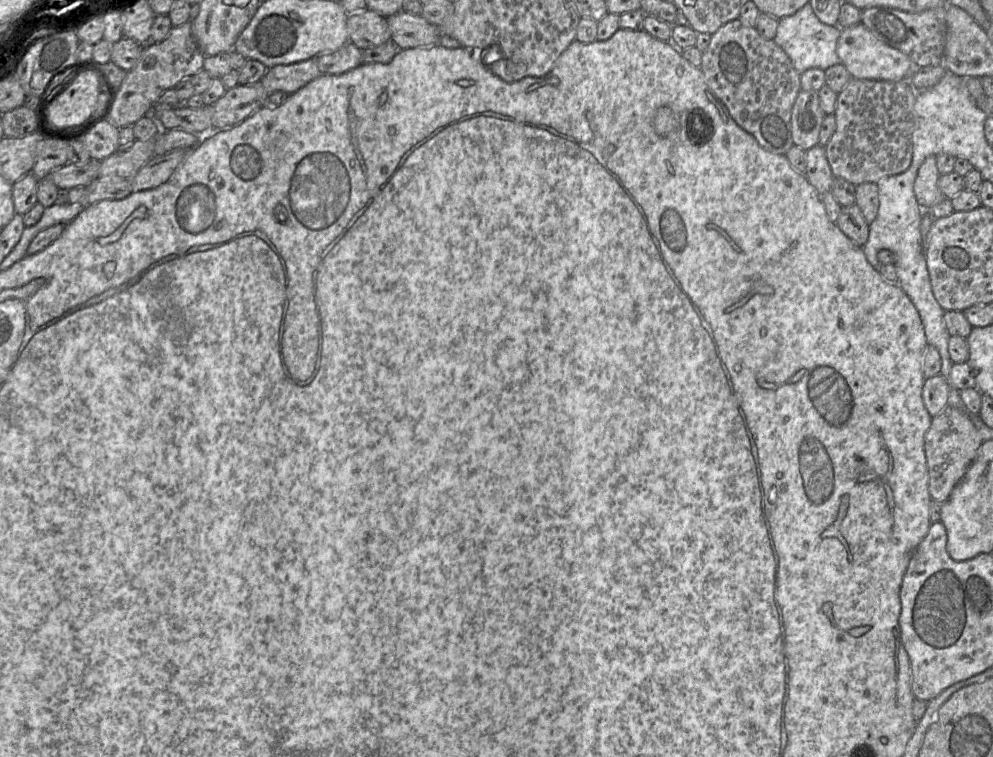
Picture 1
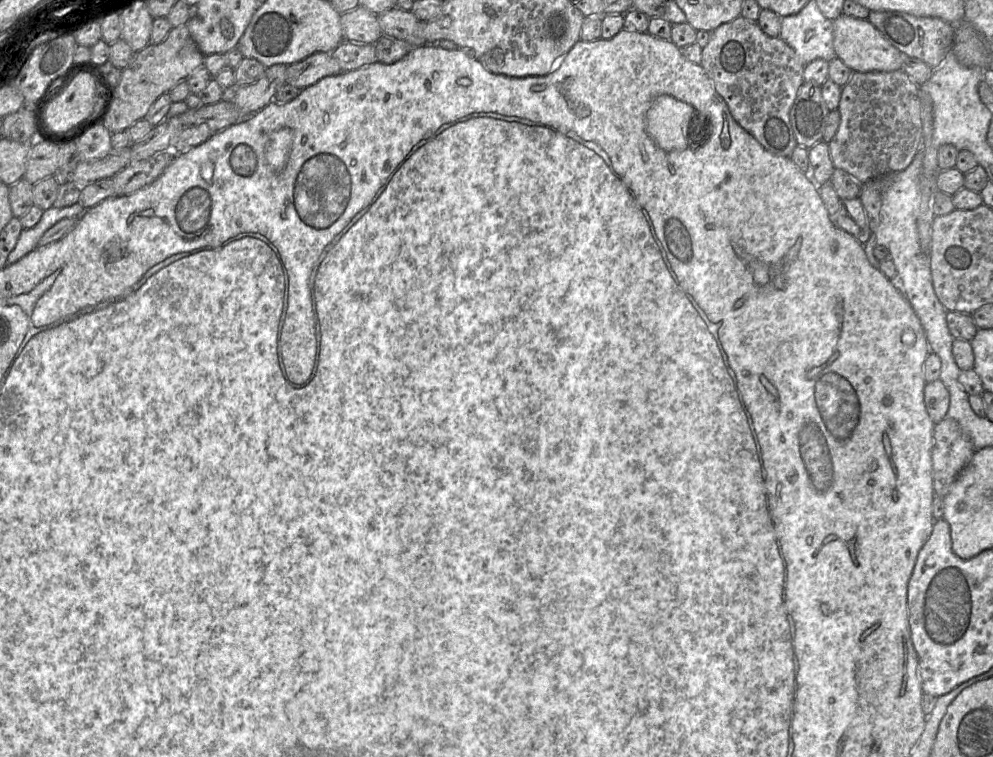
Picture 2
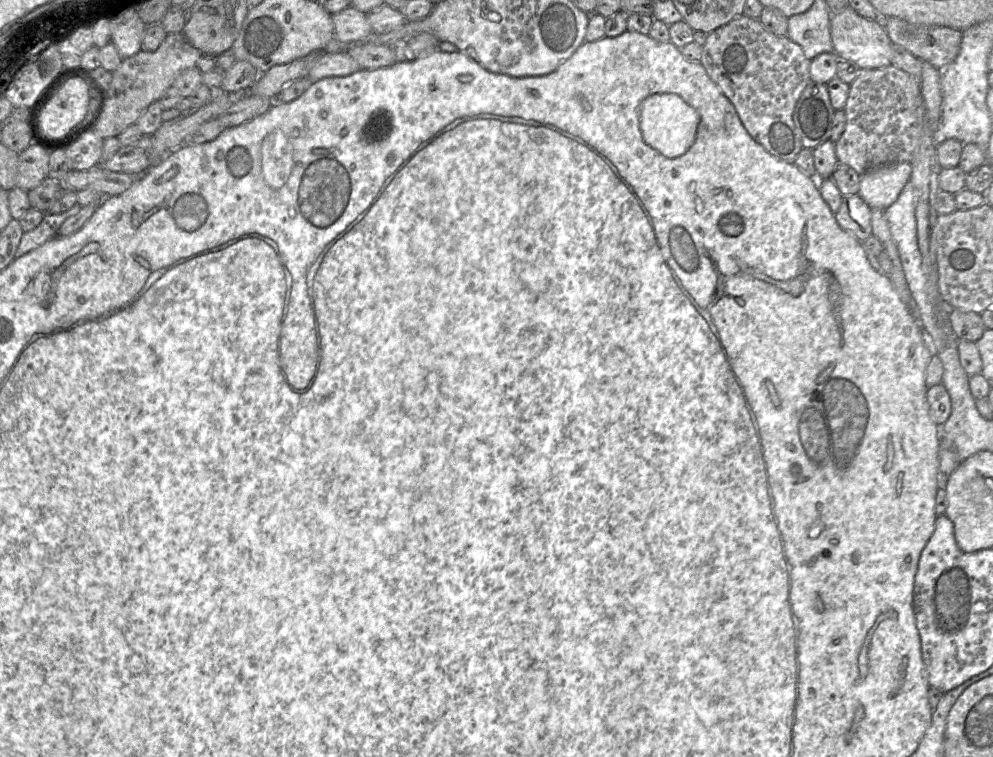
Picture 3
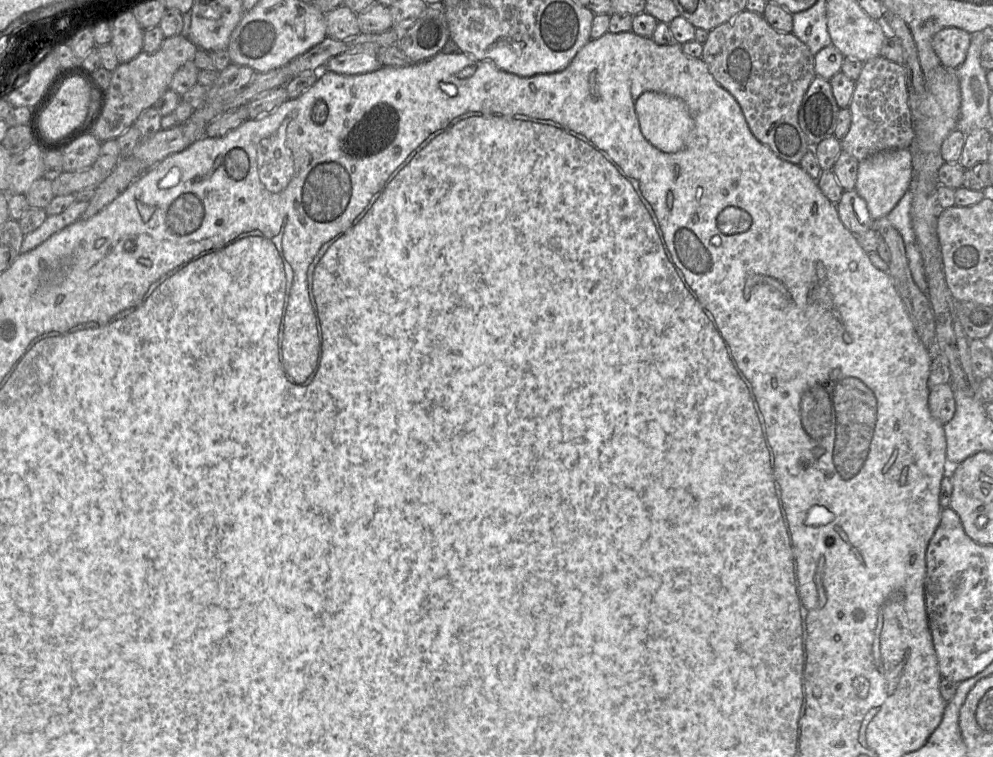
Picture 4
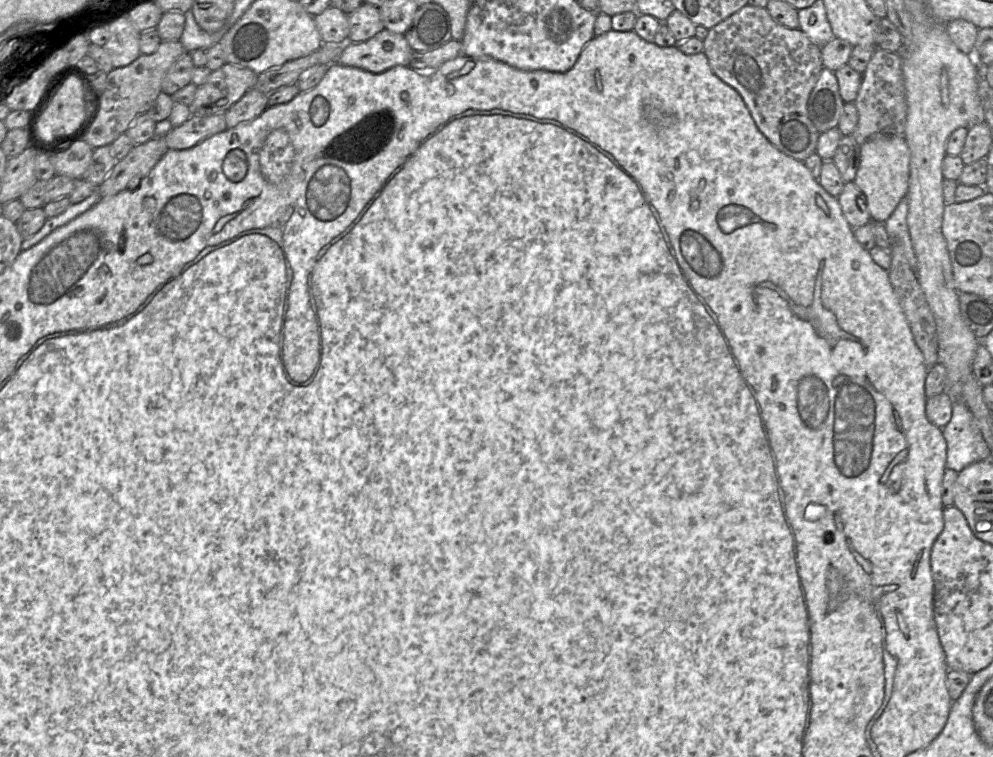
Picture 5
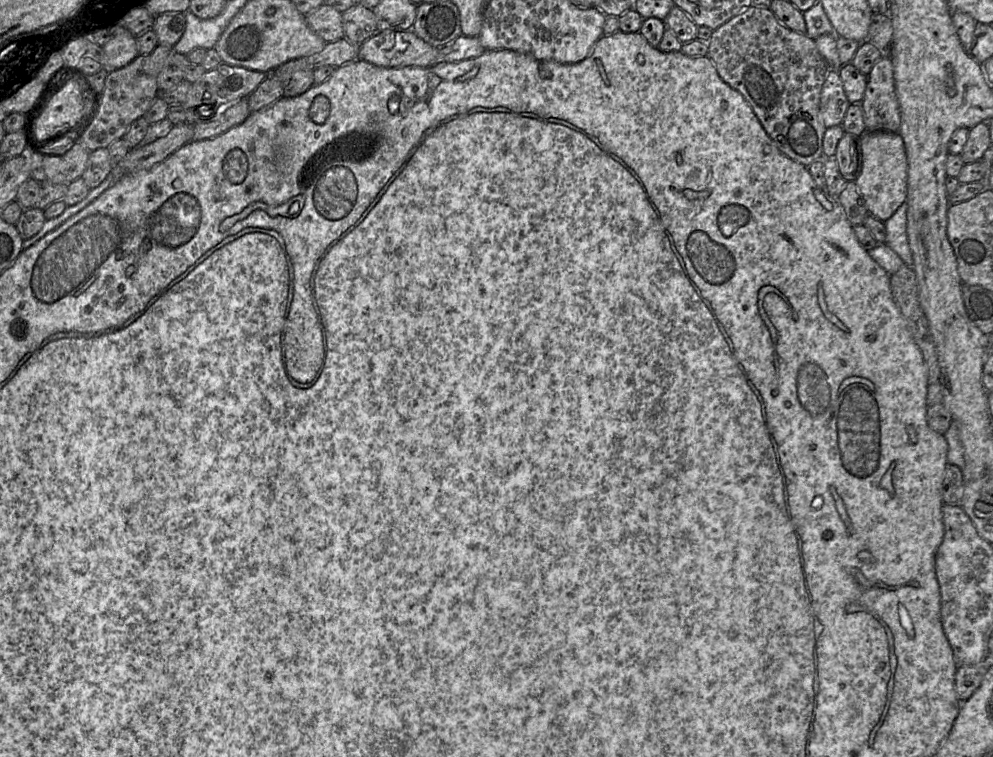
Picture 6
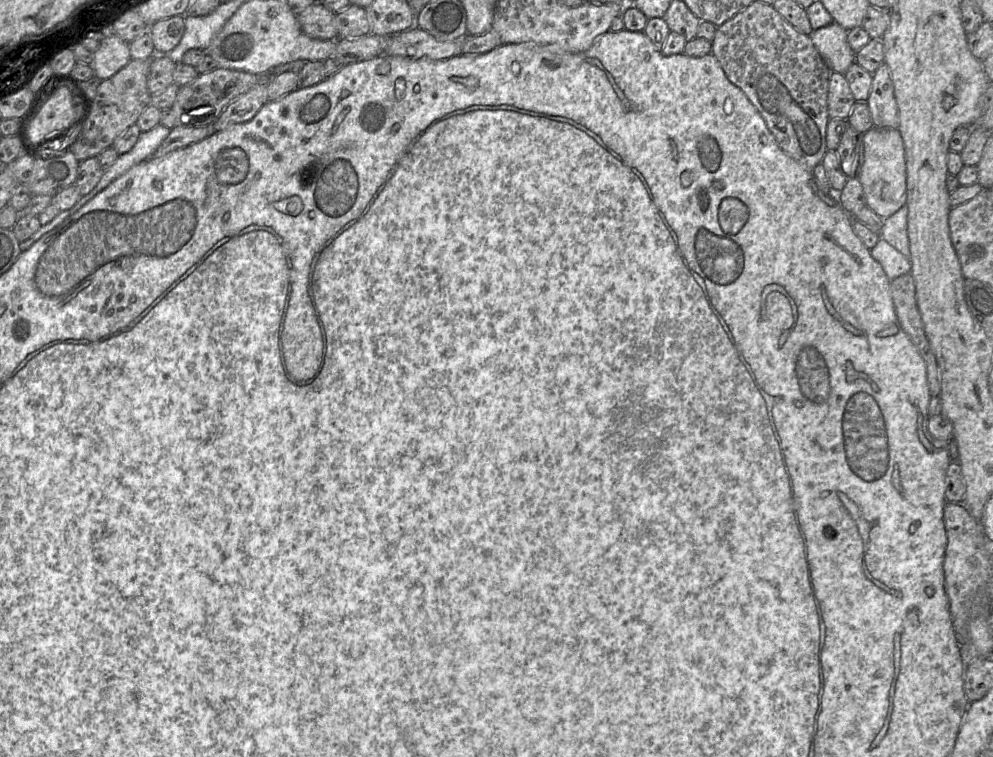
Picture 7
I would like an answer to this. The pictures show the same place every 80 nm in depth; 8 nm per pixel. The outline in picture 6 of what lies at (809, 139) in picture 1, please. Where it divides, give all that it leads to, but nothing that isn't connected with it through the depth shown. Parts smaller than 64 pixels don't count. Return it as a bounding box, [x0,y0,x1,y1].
[819,69,850,127]

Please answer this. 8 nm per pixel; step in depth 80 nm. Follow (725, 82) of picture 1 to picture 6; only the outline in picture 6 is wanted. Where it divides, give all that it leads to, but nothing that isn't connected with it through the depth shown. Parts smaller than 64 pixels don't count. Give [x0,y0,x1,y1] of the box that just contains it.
[707,5,830,167]

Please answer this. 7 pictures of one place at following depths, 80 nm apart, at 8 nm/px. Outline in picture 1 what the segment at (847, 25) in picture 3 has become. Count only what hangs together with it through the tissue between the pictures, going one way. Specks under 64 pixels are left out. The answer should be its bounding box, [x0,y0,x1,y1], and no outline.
[837,23,913,81]

